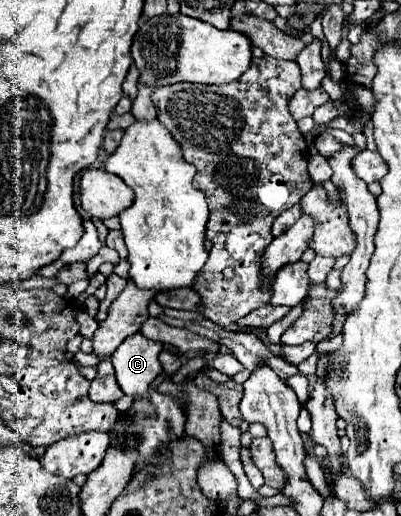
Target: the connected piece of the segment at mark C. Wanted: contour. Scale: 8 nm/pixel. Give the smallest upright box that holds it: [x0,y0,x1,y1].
[112,332,162,396]

